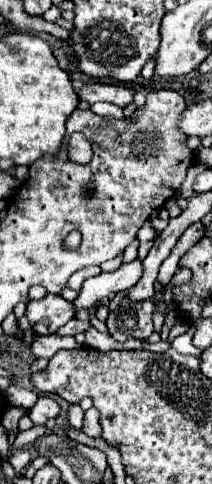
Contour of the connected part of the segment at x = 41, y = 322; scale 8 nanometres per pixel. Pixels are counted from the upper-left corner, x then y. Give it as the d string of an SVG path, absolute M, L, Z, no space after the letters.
M47 294L43 300L27 302L25 316L35 334L53 334L75 318L75 306L57 294Z

